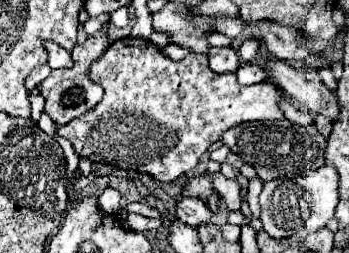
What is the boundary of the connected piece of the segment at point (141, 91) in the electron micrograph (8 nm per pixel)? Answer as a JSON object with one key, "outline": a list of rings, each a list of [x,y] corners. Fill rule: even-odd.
{"outline":[[[122,38],[90,66],[90,80],[104,88],[104,98],[94,110],[74,118],[58,128],[58,134],[72,142],[78,156],[88,156],[92,162],[108,162],[118,168],[130,168],[150,174],[162,182],[172,182],[192,170],[208,146],[222,138],[222,132],[250,120],[280,120],[284,118],[280,102],[284,92],[272,82],[252,86],[238,84],[234,72],[216,74],[208,68],[206,54],[188,54],[184,60],[170,60],[156,44],[144,38]]]}

